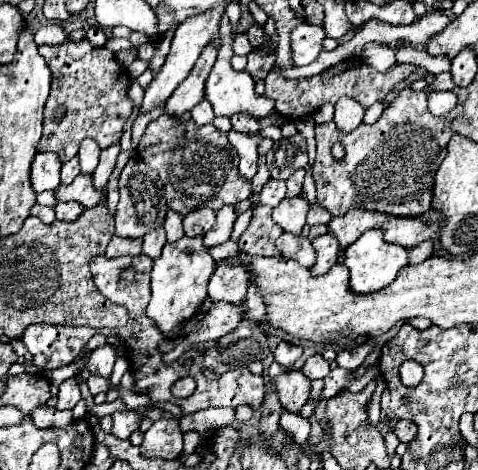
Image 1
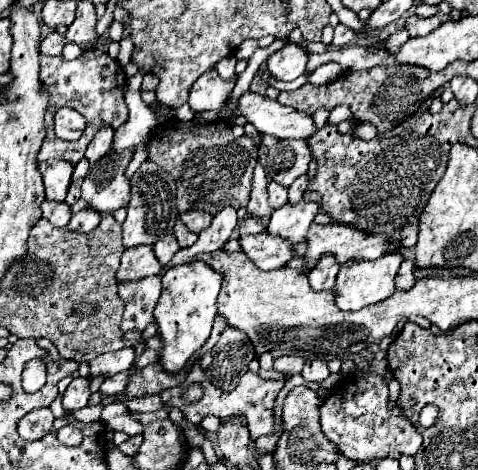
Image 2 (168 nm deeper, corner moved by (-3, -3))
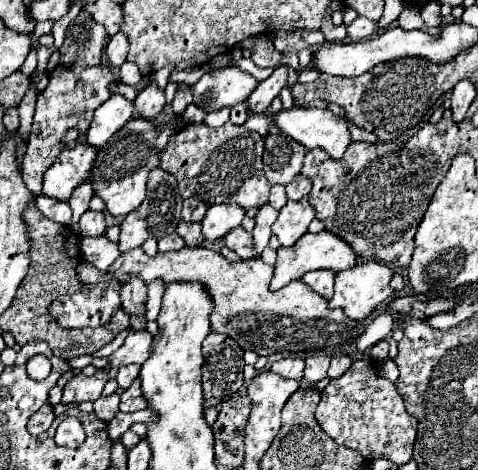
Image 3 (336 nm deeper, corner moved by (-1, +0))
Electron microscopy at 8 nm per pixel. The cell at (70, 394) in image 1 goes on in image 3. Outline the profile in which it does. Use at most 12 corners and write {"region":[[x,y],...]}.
{"region":[[77,373],[63,387],[61,403],[99,399],[109,375]]}

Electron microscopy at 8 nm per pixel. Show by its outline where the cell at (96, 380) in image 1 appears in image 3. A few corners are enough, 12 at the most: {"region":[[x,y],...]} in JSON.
{"region":[[139,365],[121,367],[117,381],[121,389],[133,385],[139,377]]}

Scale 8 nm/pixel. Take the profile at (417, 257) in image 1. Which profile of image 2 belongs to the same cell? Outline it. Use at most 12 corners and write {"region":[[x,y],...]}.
{"region":[[405,260],[397,272],[395,286],[409,290],[415,284],[415,264]]}

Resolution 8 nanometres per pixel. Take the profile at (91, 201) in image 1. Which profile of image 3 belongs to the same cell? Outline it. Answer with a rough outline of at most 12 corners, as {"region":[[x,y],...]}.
{"region":[[133,117],[99,149],[91,185],[113,217],[145,199],[161,163],[155,121]]}

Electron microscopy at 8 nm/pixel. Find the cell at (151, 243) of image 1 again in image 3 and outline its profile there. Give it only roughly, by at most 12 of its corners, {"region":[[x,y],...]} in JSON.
{"region":[[177,233],[159,241],[159,251],[179,251],[185,247]]}

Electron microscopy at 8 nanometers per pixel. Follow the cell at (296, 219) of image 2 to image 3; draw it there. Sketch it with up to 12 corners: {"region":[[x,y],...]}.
{"region":[[307,197],[279,211],[273,235],[293,247],[315,213]]}

